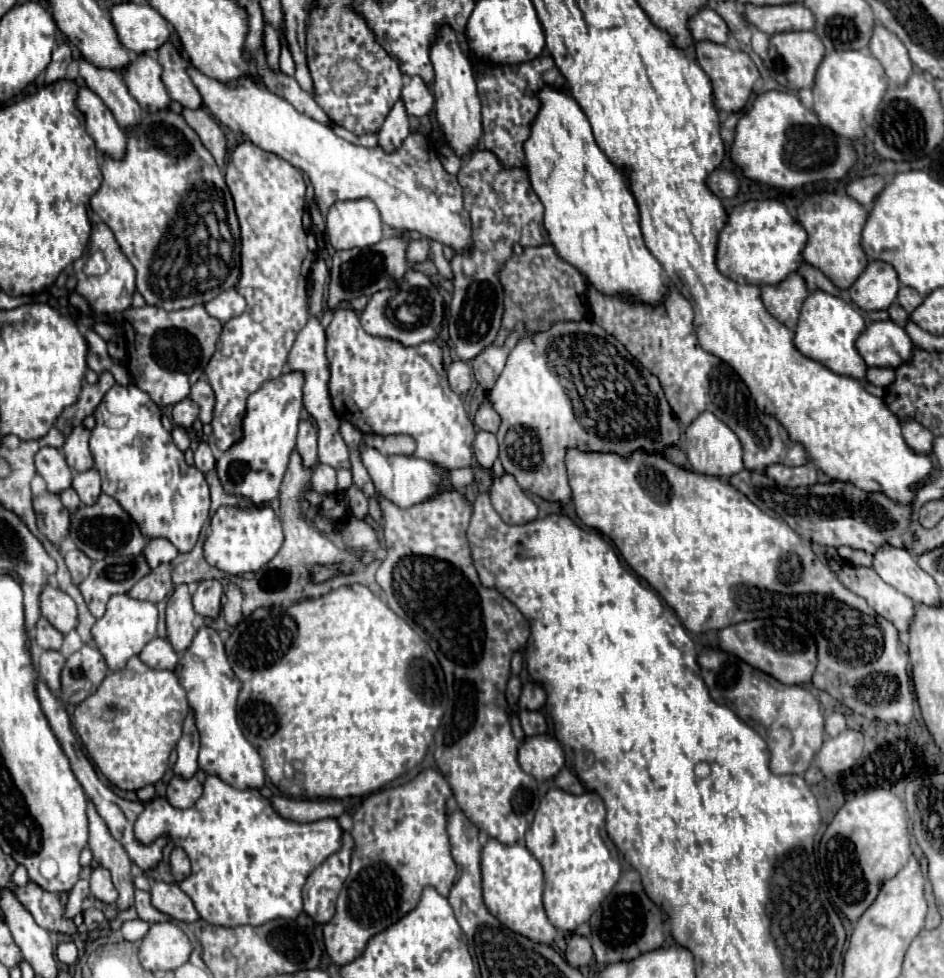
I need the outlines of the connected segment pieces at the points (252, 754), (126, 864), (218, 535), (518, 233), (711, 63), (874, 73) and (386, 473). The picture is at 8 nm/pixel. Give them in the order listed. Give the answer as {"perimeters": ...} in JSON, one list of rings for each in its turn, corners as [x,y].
{"perimeters":[[[[198,629],[192,645],[178,663],[178,679],[188,691],[188,703],[196,713],[196,727],[200,733],[198,767],[208,775],[220,777],[234,789],[262,789],[266,781],[262,757],[244,737],[236,717],[236,699],[242,683],[236,679],[226,659],[224,643],[214,629]]],[[[88,803],[88,821],[90,821],[90,837],[88,847],[94,855],[94,859],[112,873],[112,883],[116,887],[118,895],[118,909],[126,909],[126,905],[134,903],[134,883],[130,875],[130,859],[124,847],[110,835],[108,825],[98,815],[94,803]]],[[[222,505],[210,521],[204,541],[204,557],[212,567],[230,575],[258,571],[270,557],[274,557],[284,541],[282,523],[270,507],[226,507]]],[[[474,149],[470,155],[464,157],[464,163],[458,171],[458,183],[462,185],[464,195],[464,209],[470,213],[472,223],[472,247],[470,253],[454,253],[450,259],[450,267],[454,273],[454,293],[450,303],[450,339],[454,343],[454,349],[460,359],[470,361],[478,353],[482,353],[486,347],[490,347],[500,331],[502,323],[502,311],[504,311],[504,289],[500,285],[498,273],[504,269],[504,263],[512,255],[512,245],[520,243],[522,247],[534,247],[534,239],[548,239],[548,231],[544,227],[544,205],[540,203],[538,195],[532,191],[526,169],[520,167],[502,167],[502,163],[496,159],[496,155],[488,149]]],[[[698,41],[694,45],[694,55],[696,55],[698,65],[704,69],[704,73],[712,81],[716,107],[726,113],[738,113],[750,99],[754,83],[760,79],[760,73],[756,69],[754,61],[744,51],[732,51],[726,45],[714,45],[710,41]]],[[[834,51],[824,57],[818,67],[814,83],[814,111],[822,125],[830,127],[836,135],[858,139],[864,129],[874,123],[878,105],[888,89],[888,77],[876,57],[866,51]]],[[[362,445],[360,457],[362,457],[364,467],[368,469],[368,475],[370,475],[372,483],[374,483],[376,491],[384,499],[396,503],[398,507],[416,505],[418,501],[424,501],[426,497],[432,497],[436,491],[452,487],[450,481],[448,481],[448,473],[446,473],[446,477],[442,477],[442,475],[438,475],[434,463],[418,459],[418,457],[412,457],[412,455],[390,455],[388,457],[388,455],[378,453],[376,449],[370,449],[370,447]]]]}

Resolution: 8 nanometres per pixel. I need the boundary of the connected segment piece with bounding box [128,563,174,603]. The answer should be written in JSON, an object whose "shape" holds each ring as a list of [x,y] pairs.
{"shape":[[[170,563],[158,565],[156,569],[150,571],[150,575],[142,577],[142,581],[138,581],[138,583],[130,589],[128,595],[134,597],[134,599],[150,601],[150,603],[162,601],[162,599],[174,589],[174,583],[172,583],[172,579],[170,579],[170,571],[172,571],[172,565],[170,565]]]}

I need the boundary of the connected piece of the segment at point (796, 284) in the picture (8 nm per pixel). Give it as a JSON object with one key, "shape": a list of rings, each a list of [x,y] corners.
{"shape":[[[792,273],[790,277],[786,277],[786,281],[778,285],[762,287],[762,301],[766,309],[788,329],[796,329],[798,315],[806,297],[806,281],[798,273]]]}

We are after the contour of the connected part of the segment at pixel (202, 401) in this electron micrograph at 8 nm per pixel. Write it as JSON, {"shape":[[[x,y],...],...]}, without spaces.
{"shape":[[[200,379],[192,385],[190,389],[190,399],[200,407],[200,421],[206,425],[212,421],[212,411],[214,411],[214,391],[212,387]]]}

